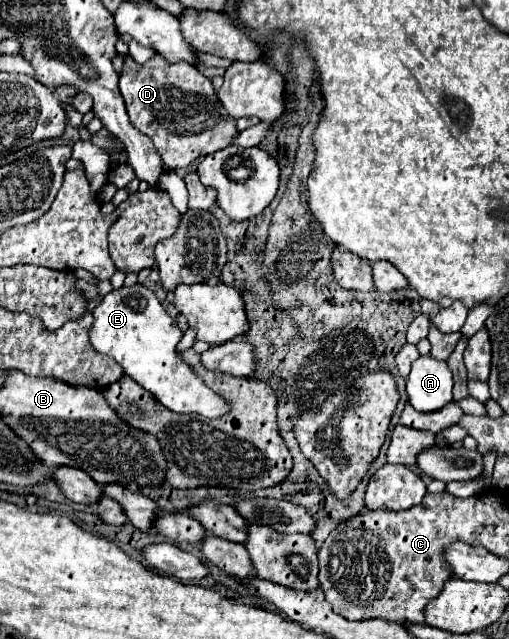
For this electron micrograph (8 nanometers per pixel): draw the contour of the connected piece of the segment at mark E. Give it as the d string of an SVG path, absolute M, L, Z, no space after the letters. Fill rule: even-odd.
M131 285L121 287L105 295L105 299L93 311L95 323L89 333L89 341L97 353L113 357L131 377L139 383L153 399L165 405L173 413L185 415L203 415L209 419L223 417L229 413L231 405L213 389L205 385L205 381L193 373L185 361L181 361L177 343L183 337L183 331L177 327L175 317L171 317L165 307L159 303L157 295L147 289L145 285Z

